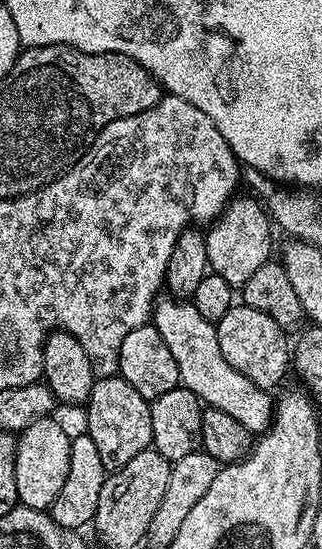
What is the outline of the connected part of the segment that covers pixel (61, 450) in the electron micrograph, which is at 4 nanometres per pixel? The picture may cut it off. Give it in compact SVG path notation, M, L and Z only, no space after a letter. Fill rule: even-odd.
M54 417L32 421L16 439L16 493L21 506L46 511L56 501L70 472L71 436L54 420Z

